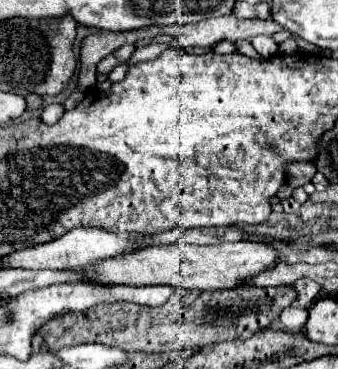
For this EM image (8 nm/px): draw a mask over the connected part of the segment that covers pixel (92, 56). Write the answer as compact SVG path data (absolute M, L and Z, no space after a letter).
M158 26L140 28L132 32L102 32L102 34L90 34L82 40L80 48L80 76L76 82L76 88L80 92L86 92L96 86L96 64L118 50L124 44L136 44L136 40L154 38L158 36Z

